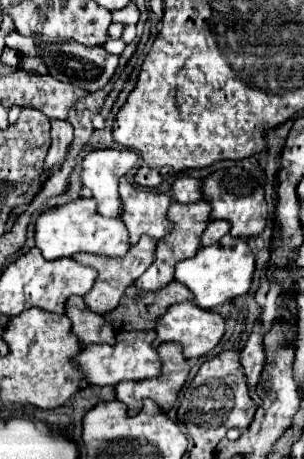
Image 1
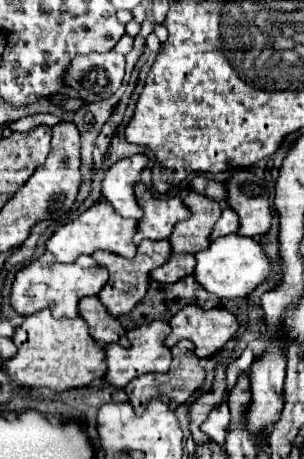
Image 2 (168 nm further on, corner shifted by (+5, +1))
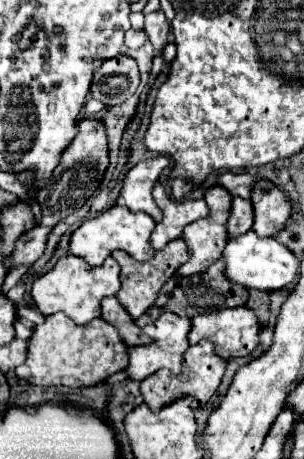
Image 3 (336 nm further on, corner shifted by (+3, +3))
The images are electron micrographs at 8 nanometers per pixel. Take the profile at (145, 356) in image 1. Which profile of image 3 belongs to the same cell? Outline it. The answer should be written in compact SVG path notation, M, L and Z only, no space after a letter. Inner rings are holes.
M164 312L164 314L160 314L160 318L154 324L144 326L144 334L148 334L152 338L152 342L146 346L128 348L128 358L130 358L130 362L126 366L128 378L144 380L146 376L158 372L160 368L168 368L172 374L178 376L182 372L182 354L188 348L188 340L186 340L188 328L190 328L190 318L182 318L172 312Z

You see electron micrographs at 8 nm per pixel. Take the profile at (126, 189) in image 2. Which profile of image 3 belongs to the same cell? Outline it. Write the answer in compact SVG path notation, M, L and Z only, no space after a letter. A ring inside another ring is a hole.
M156 156L150 160L142 160L138 162L126 176L122 182L122 190L120 190L120 200L126 204L128 210L132 212L146 212L154 218L154 222L162 220L162 212L156 206L154 198L152 198L152 186L156 184L160 172L168 166L168 158L166 156Z

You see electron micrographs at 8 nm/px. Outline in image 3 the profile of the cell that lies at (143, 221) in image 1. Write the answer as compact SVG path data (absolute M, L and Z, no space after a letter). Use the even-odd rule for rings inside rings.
M162 184L154 186L152 196L162 208L162 220L156 224L150 240L154 250L160 250L170 240L180 238L186 224L208 216L208 206L204 200L174 200L166 194Z

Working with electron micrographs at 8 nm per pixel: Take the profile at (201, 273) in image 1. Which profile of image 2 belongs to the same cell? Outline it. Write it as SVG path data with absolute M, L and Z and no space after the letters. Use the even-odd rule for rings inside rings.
M228 234L222 238L212 240L208 250L202 250L196 254L196 278L198 282L210 292L218 294L220 298L244 298L252 290L256 290L262 282L268 282L274 276L274 270L270 266L270 258L264 250L264 246L252 238L240 236L240 234Z

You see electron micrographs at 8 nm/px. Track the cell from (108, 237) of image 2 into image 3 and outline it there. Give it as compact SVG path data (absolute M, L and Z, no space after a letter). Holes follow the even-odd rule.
M114 204L112 208L100 212L98 216L88 218L78 230L74 230L74 234L70 236L68 252L74 256L80 256L90 266L100 266L106 260L106 256L110 256L112 250L124 250L134 260L144 262L154 256L154 248L150 246L150 234L154 230L154 226L156 226L156 222L150 216L146 216L144 212L130 212L126 206Z

